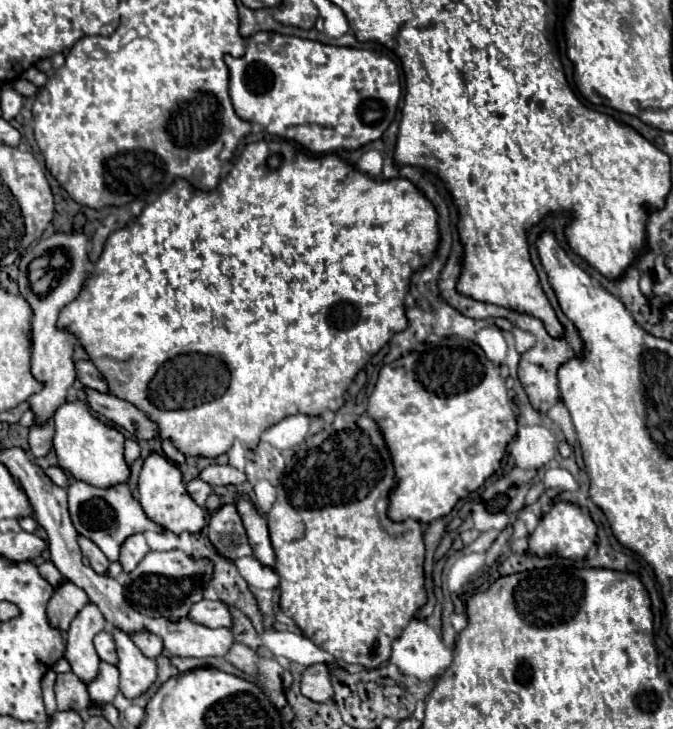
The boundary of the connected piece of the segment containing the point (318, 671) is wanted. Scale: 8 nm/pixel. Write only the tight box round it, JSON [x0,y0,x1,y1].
[302,664,334,702]

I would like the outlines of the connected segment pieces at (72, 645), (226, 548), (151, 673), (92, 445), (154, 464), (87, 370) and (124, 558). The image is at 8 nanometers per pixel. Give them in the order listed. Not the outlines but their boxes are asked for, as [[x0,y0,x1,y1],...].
[[64,604,106,684],[208,504,252,560],[110,628,158,698],[54,400,130,488],[138,452,204,534],[76,360,110,394],[120,534,150,572]]

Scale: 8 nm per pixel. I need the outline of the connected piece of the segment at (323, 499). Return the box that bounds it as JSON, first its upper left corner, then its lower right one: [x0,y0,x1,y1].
[268,376,426,670]

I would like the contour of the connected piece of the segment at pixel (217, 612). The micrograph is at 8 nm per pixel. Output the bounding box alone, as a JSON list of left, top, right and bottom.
[188,600,232,628]

